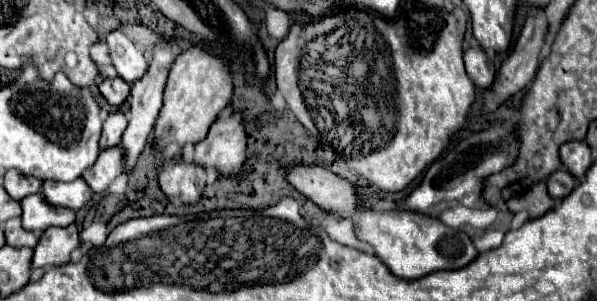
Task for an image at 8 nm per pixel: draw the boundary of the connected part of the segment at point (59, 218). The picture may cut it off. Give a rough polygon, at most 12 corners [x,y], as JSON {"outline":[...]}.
{"outline":[[42,192],[22,200],[22,226],[36,234],[68,226],[70,208],[50,206]]}

